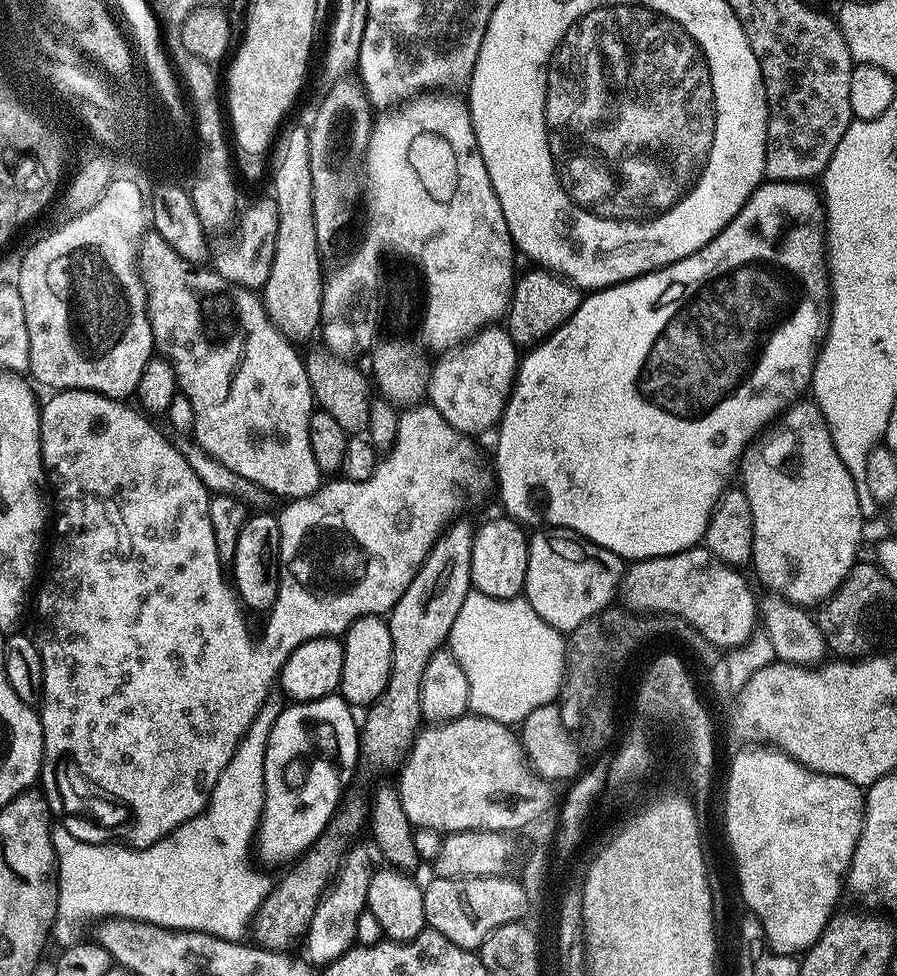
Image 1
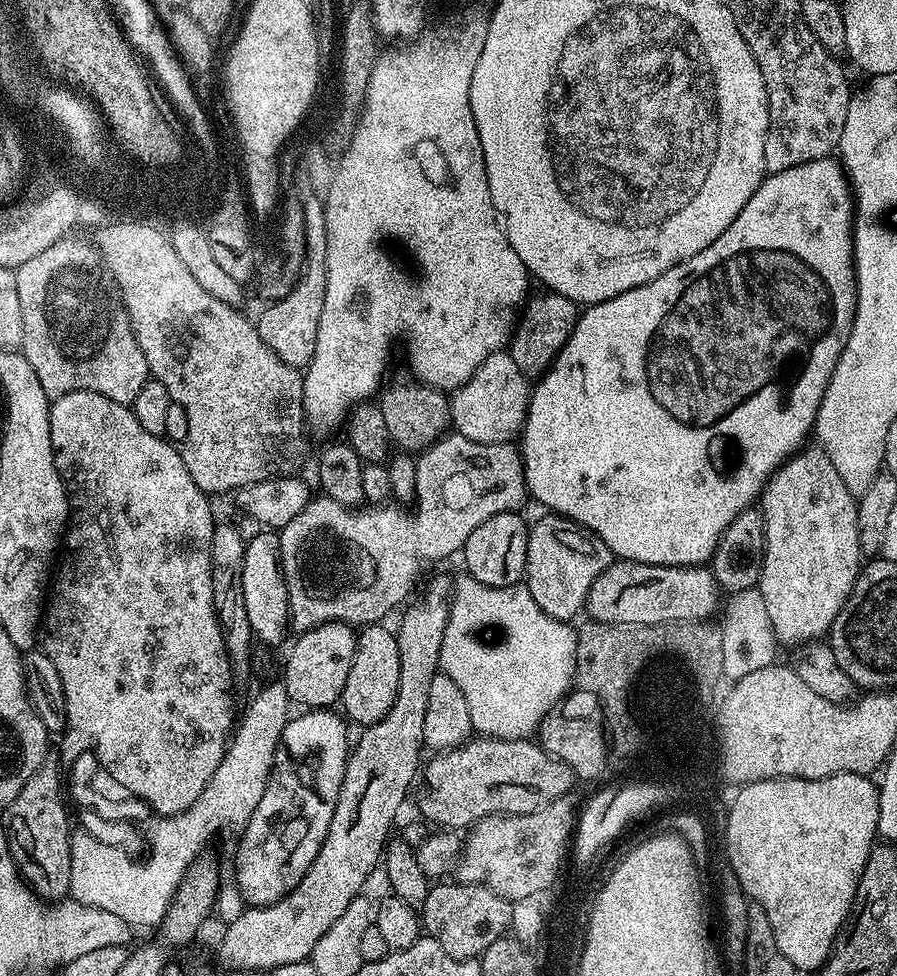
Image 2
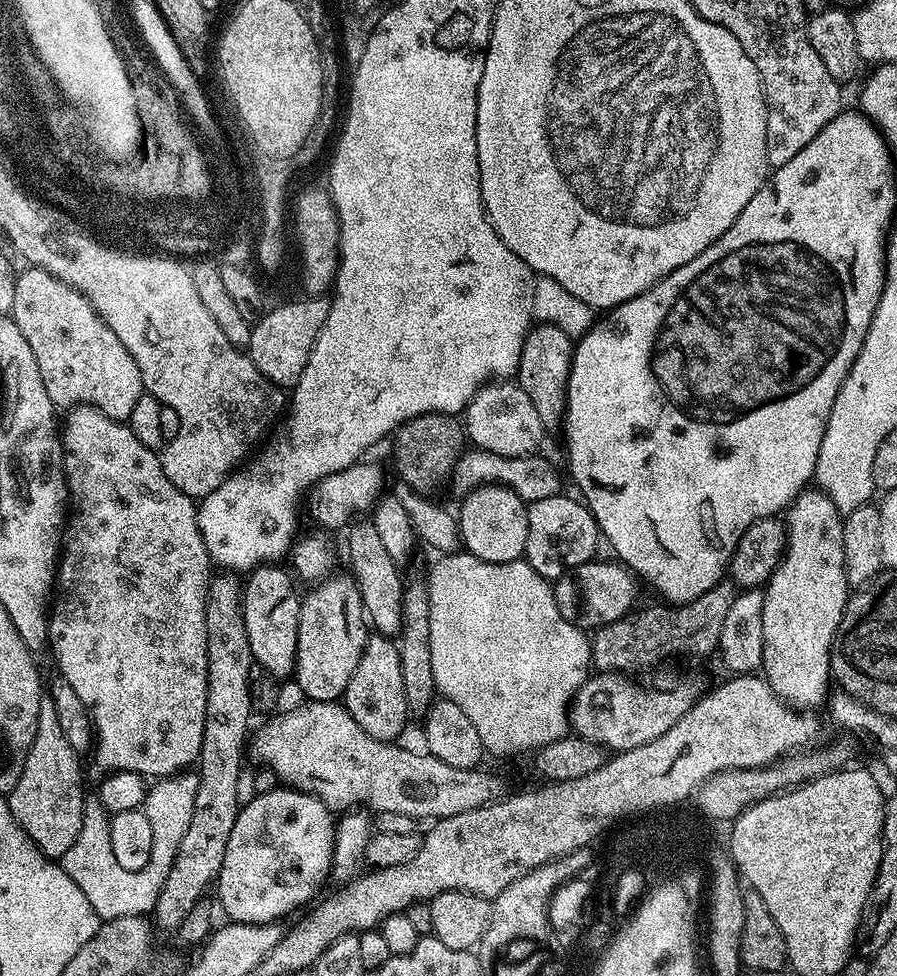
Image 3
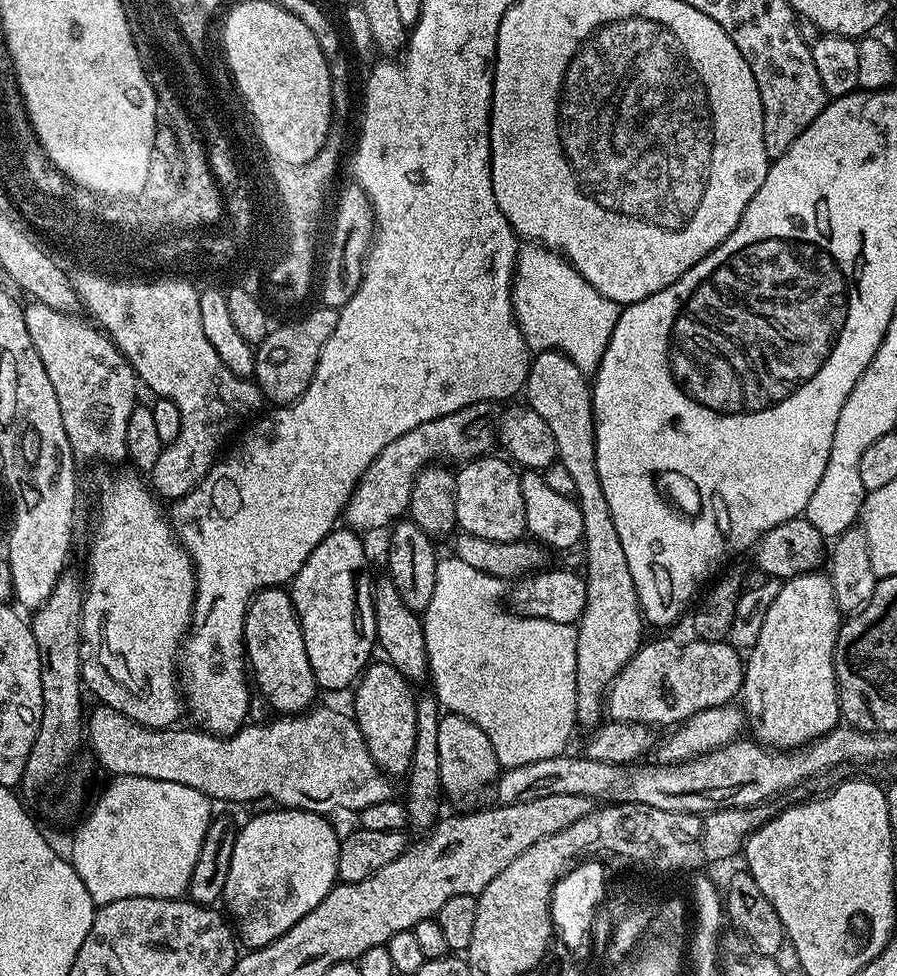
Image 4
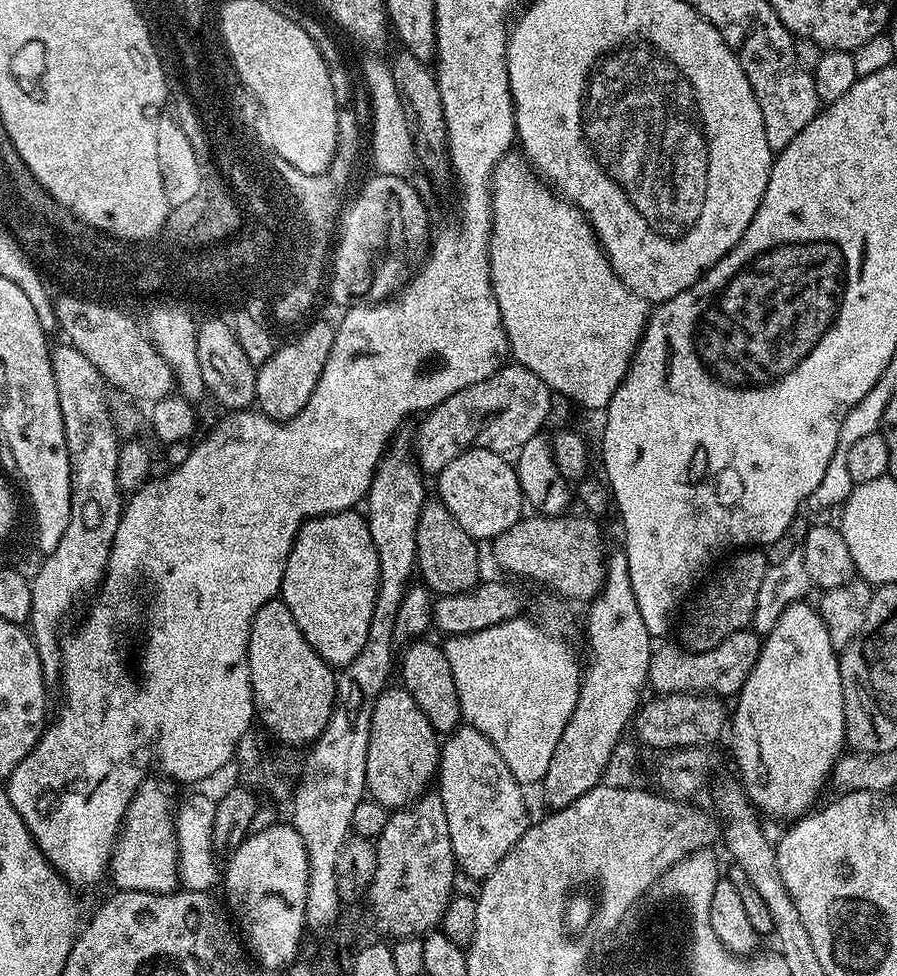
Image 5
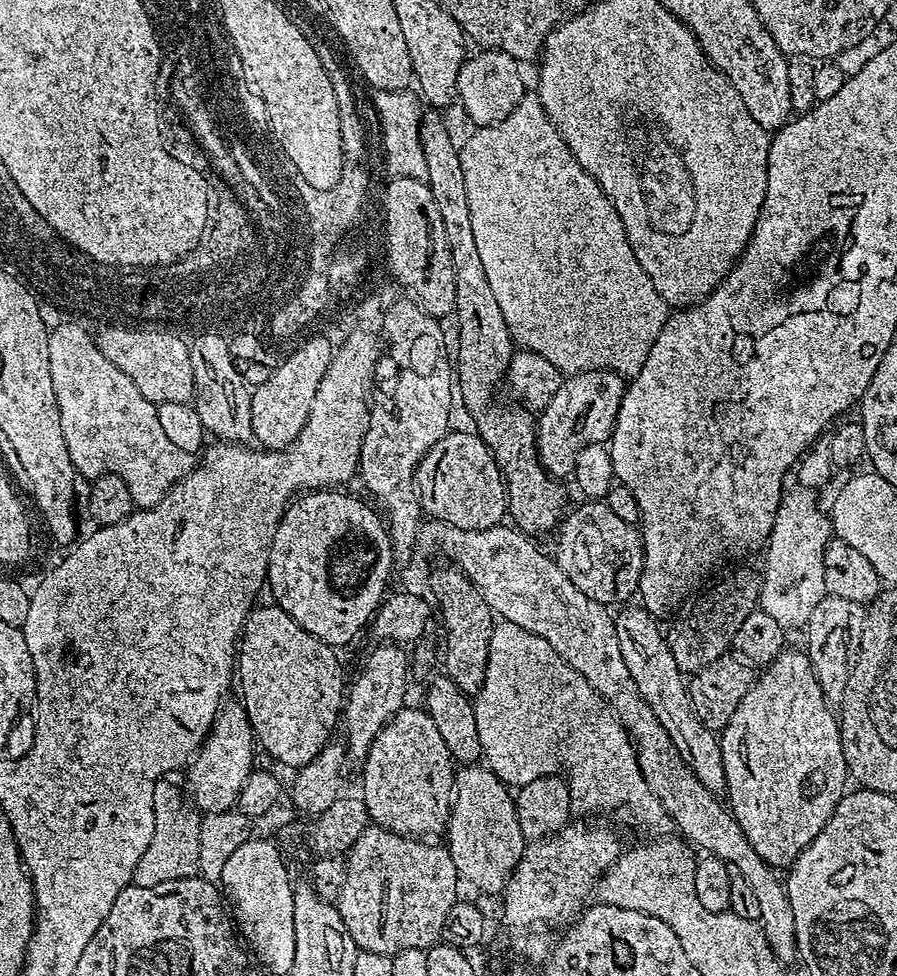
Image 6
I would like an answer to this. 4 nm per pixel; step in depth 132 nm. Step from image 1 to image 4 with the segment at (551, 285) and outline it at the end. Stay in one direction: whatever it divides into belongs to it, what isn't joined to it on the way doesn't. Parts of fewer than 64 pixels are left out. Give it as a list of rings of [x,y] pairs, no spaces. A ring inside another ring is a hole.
[[[538,352],[531,357],[528,365],[528,380],[522,393],[527,407],[533,408],[550,426],[550,434],[554,434],[556,455],[562,466],[574,478],[576,490],[575,502],[582,510],[582,530],[584,538],[582,549],[588,555],[583,571],[586,573],[588,590],[586,606],[580,615],[576,628],[576,722],[581,729],[592,730],[605,719],[606,697],[608,686],[621,672],[630,658],[636,655],[645,639],[646,621],[640,610],[640,599],[634,586],[634,578],[630,578],[630,566],[626,562],[626,553],[622,551],[622,538],[618,538],[618,529],[614,526],[614,518],[610,514],[610,506],[606,506],[606,494],[602,494],[602,482],[598,478],[598,462],[596,461],[596,423],[592,417],[592,390],[589,377],[566,354],[561,352]]]

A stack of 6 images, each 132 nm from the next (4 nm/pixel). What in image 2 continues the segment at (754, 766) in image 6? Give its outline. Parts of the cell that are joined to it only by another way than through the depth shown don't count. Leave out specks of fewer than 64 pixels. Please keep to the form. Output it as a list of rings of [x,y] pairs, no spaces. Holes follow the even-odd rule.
[[[819,446],[801,447],[792,453],[771,476],[768,477],[768,483],[765,484],[763,492],[758,497],[758,507],[764,513],[764,561],[762,562],[762,570],[760,571],[760,583],[758,585],[762,598],[765,599],[766,611],[769,615],[772,633],[777,641],[783,640],[800,640],[799,642],[808,642],[813,638],[820,636],[831,629],[834,618],[842,610],[842,606],[846,602],[846,598],[850,594],[850,590],[854,586],[857,576],[860,574],[862,567],[862,549],[860,546],[860,535],[858,534],[858,520],[856,518],[856,500],[852,493],[846,490],[846,486],[842,482],[842,478],[838,478],[838,472],[834,470],[834,464],[830,462],[830,458],[824,453],[823,448]]]

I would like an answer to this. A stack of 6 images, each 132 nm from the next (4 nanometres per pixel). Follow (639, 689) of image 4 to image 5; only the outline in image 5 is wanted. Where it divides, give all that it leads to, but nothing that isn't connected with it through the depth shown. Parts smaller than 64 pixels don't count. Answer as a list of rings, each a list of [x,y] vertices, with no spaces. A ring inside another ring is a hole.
[[[745,630],[730,634],[726,642],[718,642],[714,650],[705,652],[686,652],[675,643],[665,648],[657,647],[652,654],[648,667],[648,684],[656,694],[711,694],[721,698],[732,698],[739,693],[740,687],[750,678],[750,670],[754,670],[754,662],[758,662],[758,654],[762,640],[756,632]]]

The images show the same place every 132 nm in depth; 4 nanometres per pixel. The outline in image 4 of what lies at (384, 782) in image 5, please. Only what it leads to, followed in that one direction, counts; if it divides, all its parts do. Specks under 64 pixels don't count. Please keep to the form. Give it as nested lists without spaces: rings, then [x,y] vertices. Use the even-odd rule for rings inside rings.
[[[369,663],[355,685],[356,712],[354,711],[354,719],[357,726],[360,727],[366,746],[380,771],[389,778],[403,777],[412,764],[414,754],[417,693],[410,681],[402,674],[398,674],[398,670],[394,670],[392,664],[376,663]]]

